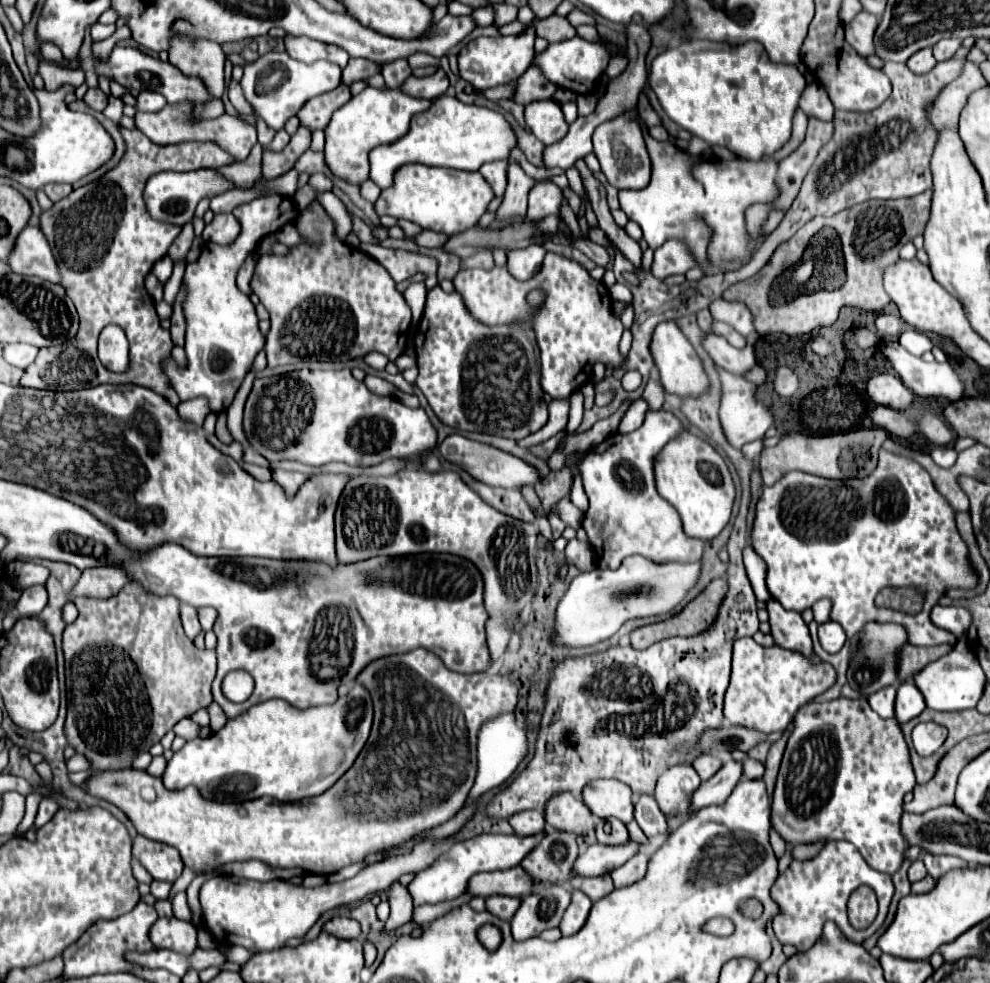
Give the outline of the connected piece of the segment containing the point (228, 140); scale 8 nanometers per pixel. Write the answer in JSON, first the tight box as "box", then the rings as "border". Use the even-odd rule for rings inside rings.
{"box":[135,101,257,161],"border":[[[179,101],[177,105],[167,105],[165,109],[157,113],[137,113],[135,125],[157,145],[169,145],[169,143],[181,143],[181,141],[217,141],[225,151],[233,153],[239,161],[247,159],[251,147],[257,143],[255,127],[247,125],[239,117],[217,117],[217,119],[197,119],[193,115],[195,103],[193,101]]]}

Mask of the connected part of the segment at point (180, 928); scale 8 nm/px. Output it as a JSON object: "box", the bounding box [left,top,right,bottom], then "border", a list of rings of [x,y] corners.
{"box":[149,917,197,953],"border":[[[175,917],[157,919],[149,931],[149,939],[155,949],[173,949],[177,953],[193,953],[197,947],[197,931],[193,923]]]}

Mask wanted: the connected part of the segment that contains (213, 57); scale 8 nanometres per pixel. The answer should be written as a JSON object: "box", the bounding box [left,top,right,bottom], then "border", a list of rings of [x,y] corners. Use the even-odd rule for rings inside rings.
{"box":[169,41,225,99],"border":[[[173,41],[173,49],[169,49],[169,61],[181,69],[183,75],[199,77],[211,99],[221,97],[225,91],[225,53],[221,45],[213,45],[213,41],[201,41],[201,45],[193,47],[185,45],[185,41]]]}

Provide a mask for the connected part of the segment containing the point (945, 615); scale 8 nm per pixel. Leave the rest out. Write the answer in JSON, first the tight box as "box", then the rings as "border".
{"box":[931,605,973,641],"border":[[[935,605],[933,613],[931,613],[931,621],[937,627],[953,633],[957,641],[965,641],[967,639],[967,631],[969,631],[971,621],[973,621],[973,615],[965,607],[955,607],[955,605],[941,607],[941,605]]]}

